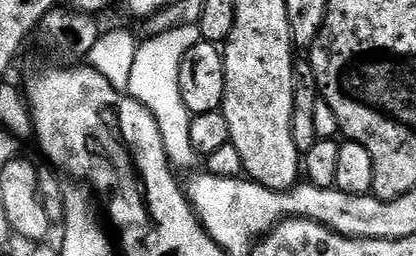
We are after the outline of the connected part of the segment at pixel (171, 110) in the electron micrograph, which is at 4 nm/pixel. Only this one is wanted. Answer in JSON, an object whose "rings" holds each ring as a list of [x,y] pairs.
{"rings":[[[195,22],[165,30],[146,41],[143,40],[135,52],[125,89],[133,100],[140,102],[152,114],[160,137],[163,138],[165,155],[169,158],[170,165],[178,171],[181,169],[189,172],[199,164],[197,149],[190,142],[192,115],[179,94],[178,66],[183,54],[200,40],[201,31]]]}

